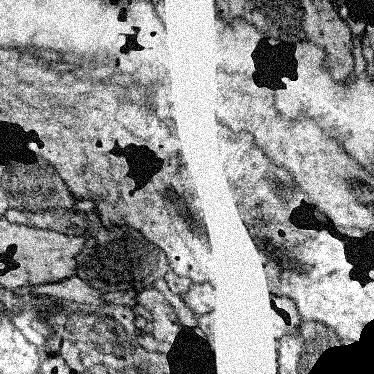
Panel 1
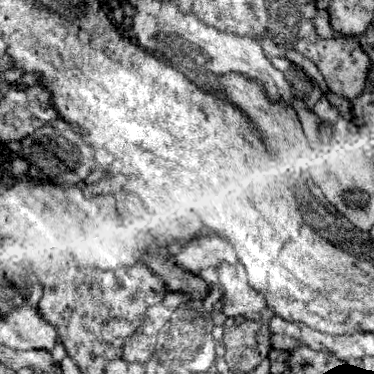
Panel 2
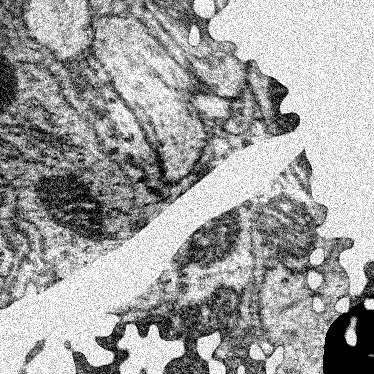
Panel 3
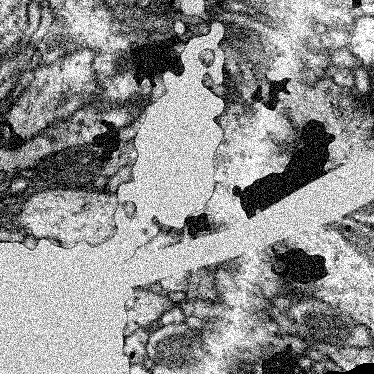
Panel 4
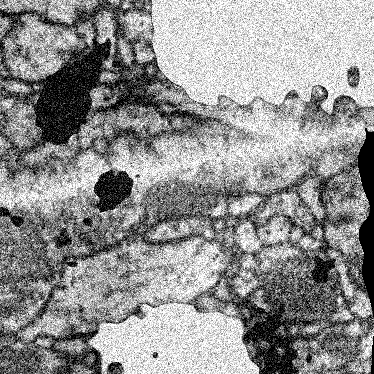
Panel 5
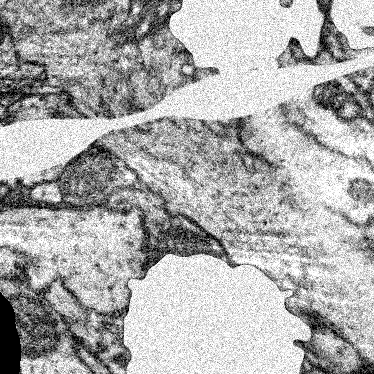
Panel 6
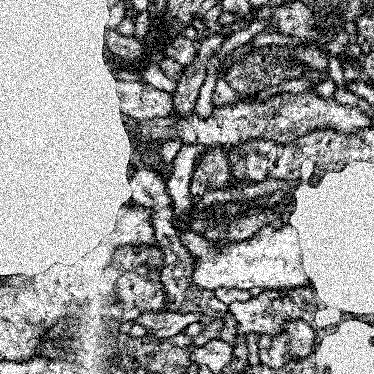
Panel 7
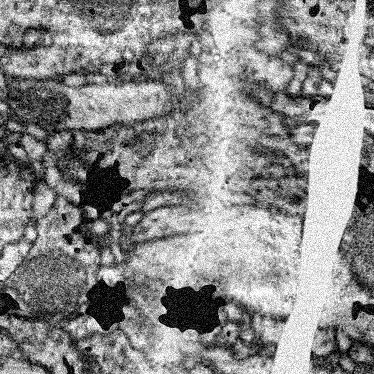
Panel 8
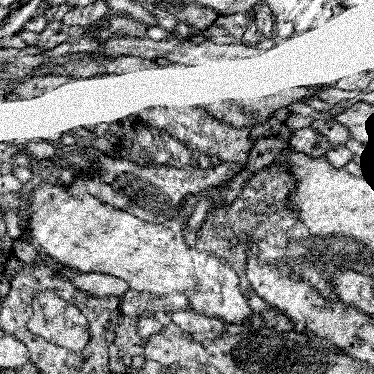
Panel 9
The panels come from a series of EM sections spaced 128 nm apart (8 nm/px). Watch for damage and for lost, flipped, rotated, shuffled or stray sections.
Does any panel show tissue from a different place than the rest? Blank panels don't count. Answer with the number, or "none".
3

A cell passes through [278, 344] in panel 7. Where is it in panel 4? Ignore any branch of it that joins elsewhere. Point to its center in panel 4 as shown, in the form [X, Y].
[134, 346]

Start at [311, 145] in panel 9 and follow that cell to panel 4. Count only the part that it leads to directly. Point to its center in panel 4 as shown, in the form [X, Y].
[345, 78]

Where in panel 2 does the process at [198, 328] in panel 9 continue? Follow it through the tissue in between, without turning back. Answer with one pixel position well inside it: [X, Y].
[178, 280]

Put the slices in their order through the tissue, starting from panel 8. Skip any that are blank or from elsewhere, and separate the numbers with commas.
8, 5, 9, 7, 4, 2, 6, 1

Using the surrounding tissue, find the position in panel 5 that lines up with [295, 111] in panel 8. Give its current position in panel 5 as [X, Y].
[90, 132]

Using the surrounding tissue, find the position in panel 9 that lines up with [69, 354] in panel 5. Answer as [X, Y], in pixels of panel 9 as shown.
[225, 345]

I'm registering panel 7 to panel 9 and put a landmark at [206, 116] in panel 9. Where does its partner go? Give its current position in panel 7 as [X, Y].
[171, 116]

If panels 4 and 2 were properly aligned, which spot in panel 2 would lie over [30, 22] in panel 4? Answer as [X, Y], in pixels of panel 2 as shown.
[22, 45]

